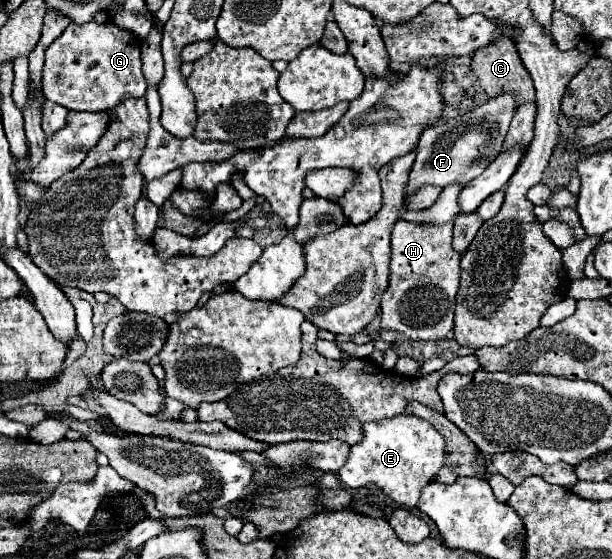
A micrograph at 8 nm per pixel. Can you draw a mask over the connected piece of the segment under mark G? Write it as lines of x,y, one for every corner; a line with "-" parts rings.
85,23
67,27
45,51
45,97
71,111
109,111
123,97
143,97
147,83
141,73
141,41
113,23

